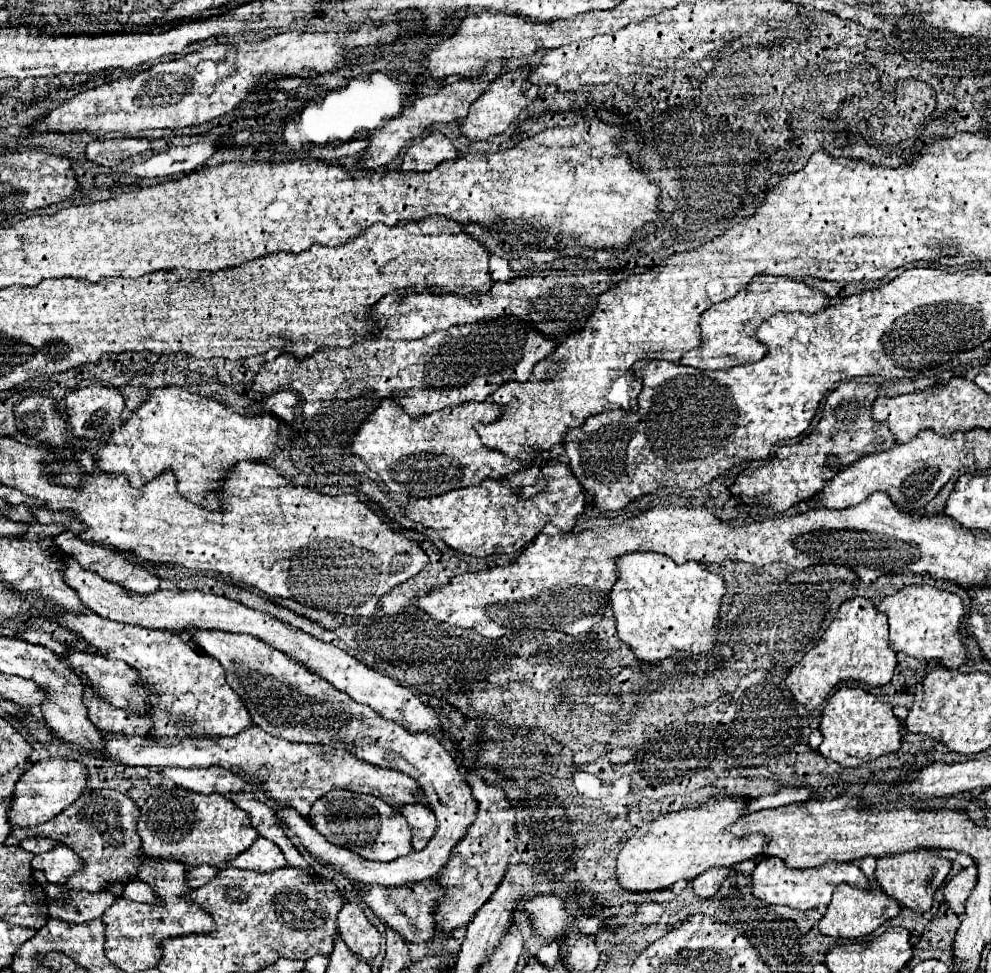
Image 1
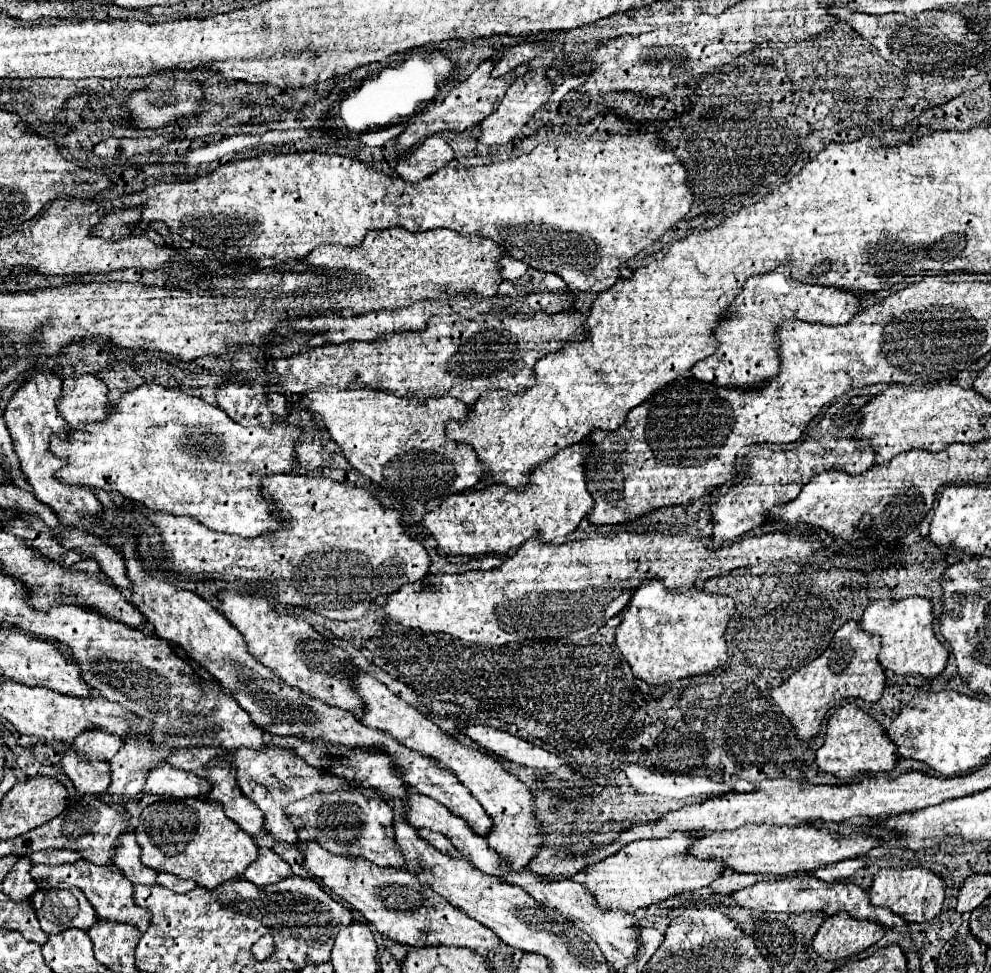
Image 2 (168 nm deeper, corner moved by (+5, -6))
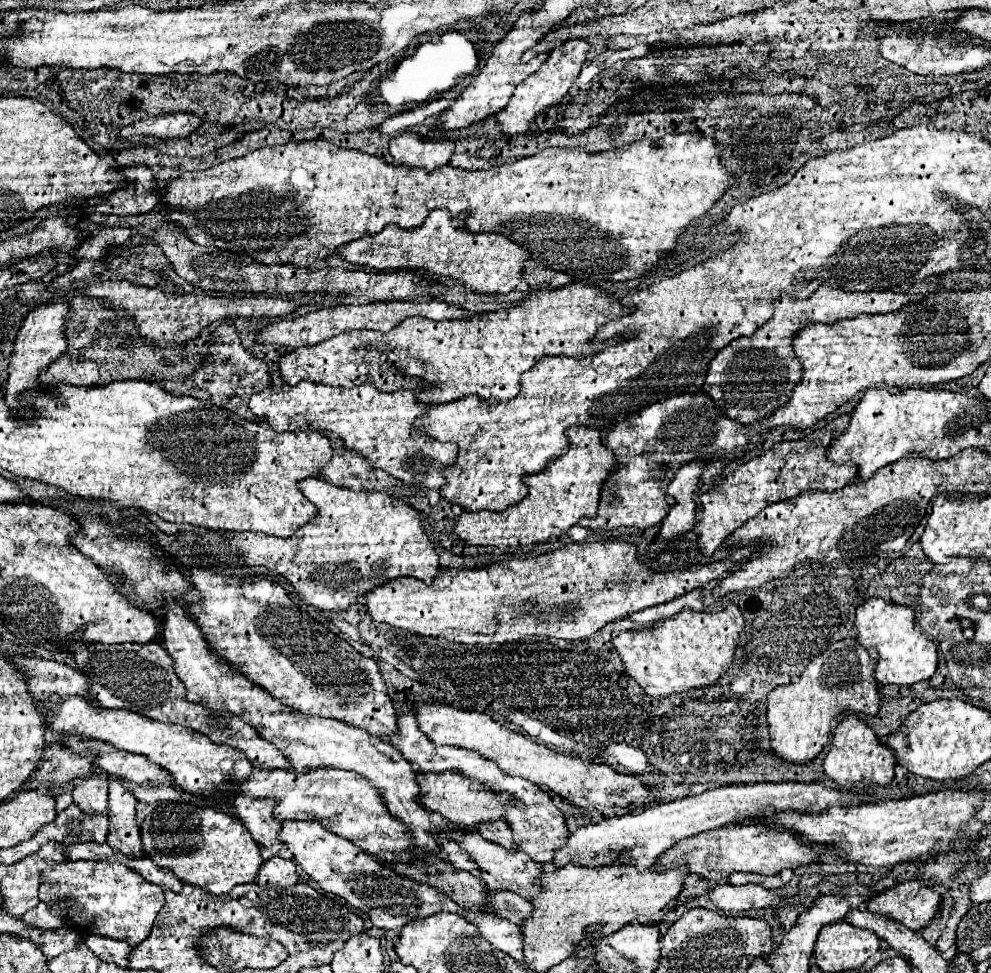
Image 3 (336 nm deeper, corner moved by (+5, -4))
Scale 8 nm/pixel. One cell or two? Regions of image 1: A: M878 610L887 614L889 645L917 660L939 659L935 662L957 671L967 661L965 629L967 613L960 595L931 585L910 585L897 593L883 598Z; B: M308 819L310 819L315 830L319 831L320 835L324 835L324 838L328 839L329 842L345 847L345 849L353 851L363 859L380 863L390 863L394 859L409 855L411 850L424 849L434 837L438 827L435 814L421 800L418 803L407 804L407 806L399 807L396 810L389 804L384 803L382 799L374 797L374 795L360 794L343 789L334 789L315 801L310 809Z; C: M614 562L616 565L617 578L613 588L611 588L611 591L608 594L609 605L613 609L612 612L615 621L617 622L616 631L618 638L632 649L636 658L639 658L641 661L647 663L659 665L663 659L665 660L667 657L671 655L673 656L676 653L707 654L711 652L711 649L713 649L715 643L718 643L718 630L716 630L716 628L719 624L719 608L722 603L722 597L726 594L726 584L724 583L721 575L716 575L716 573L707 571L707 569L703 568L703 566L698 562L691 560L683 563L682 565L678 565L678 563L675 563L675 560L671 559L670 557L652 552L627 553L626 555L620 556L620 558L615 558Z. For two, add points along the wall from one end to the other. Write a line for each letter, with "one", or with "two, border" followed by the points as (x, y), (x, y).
A: one
B: two, border (398, 810), (410, 829), (412, 849)
C: one

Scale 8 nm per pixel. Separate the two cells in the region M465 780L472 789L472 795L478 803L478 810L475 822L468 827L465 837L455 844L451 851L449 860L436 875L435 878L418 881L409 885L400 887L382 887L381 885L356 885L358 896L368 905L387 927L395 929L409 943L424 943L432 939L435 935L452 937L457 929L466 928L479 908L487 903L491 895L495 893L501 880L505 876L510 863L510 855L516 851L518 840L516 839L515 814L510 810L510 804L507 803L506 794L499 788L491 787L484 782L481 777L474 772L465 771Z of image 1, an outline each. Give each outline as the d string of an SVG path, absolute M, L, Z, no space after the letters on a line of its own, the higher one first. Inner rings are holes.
M465 771L465 780L478 803L475 822L468 827L465 837L455 844L449 860L434 878L444 890L434 908L434 920L439 935L452 937L457 929L466 928L479 908L487 903L505 876L510 855L516 851L515 814L510 810L506 794L491 787L474 772Z
M434 878L400 887L362 884L358 884L356 887L358 896L362 897L368 908L373 911L372 913L387 927L399 932L405 942L421 944L438 934L434 920L434 908L439 899L443 897L444 890Z

